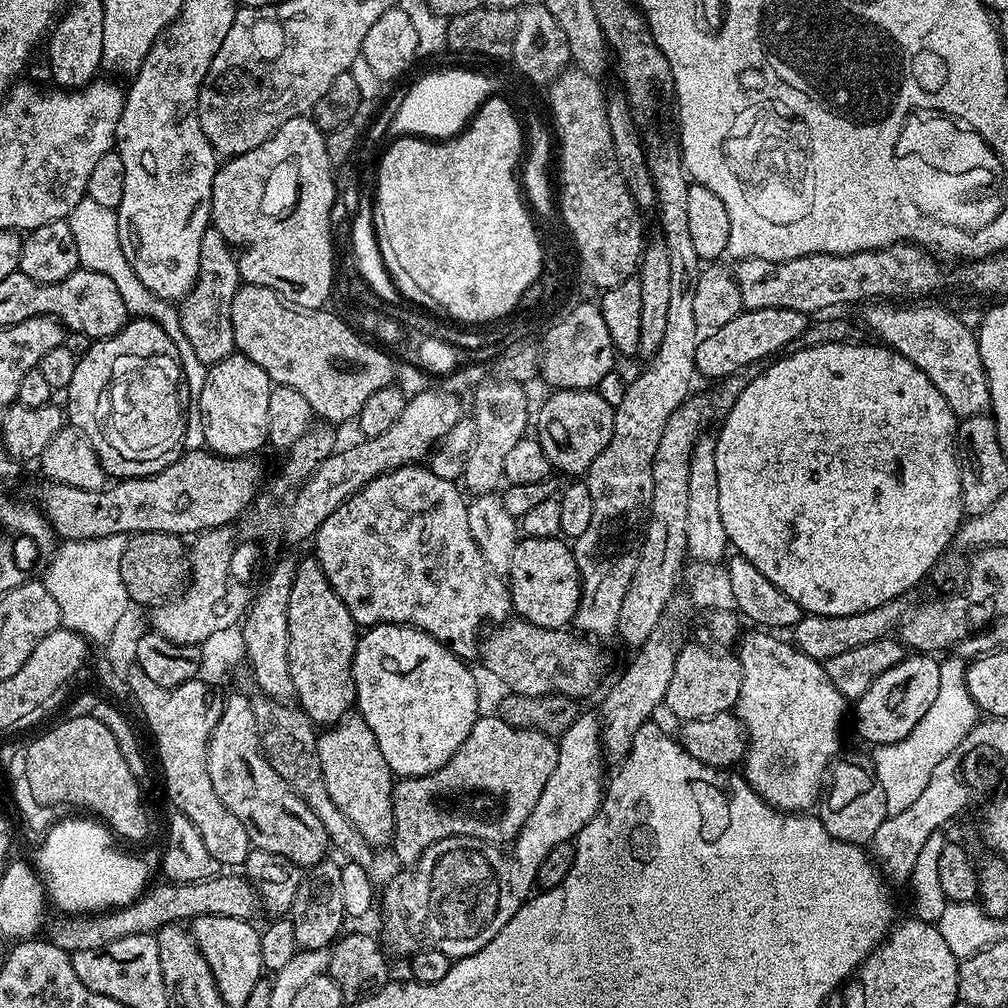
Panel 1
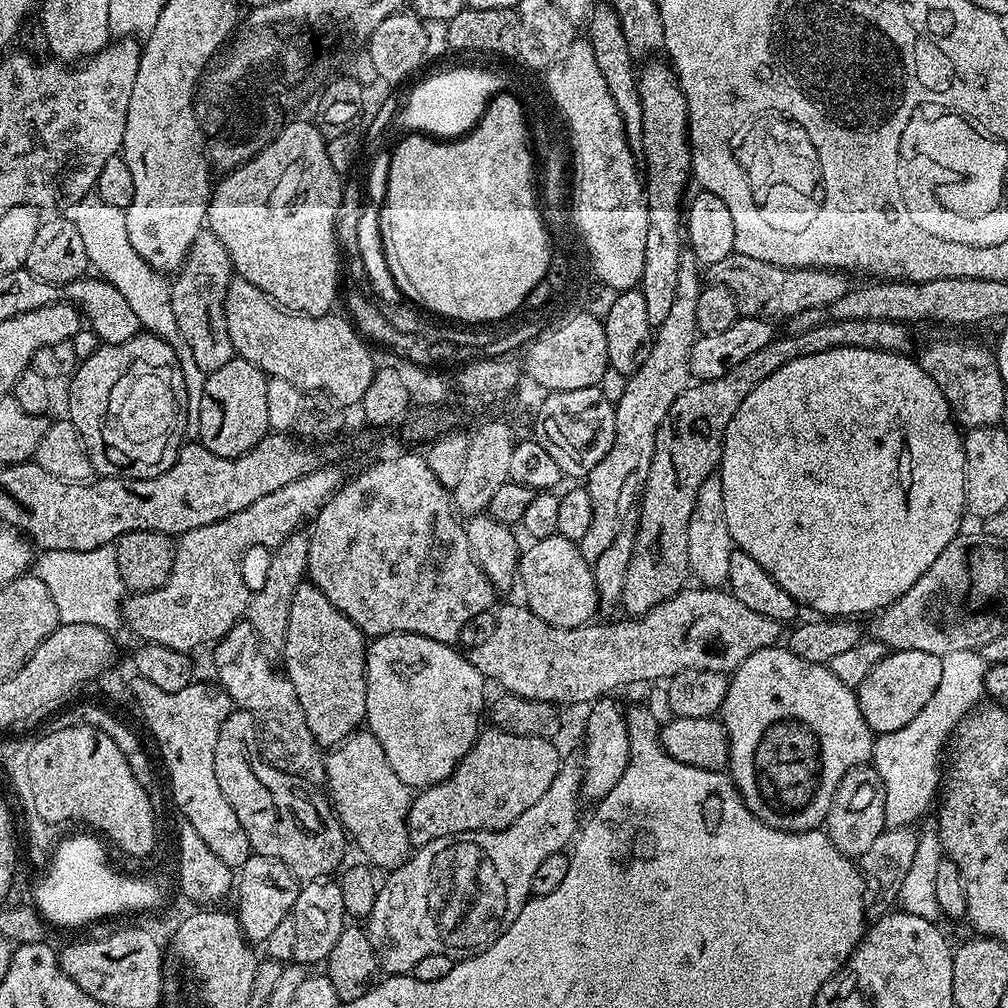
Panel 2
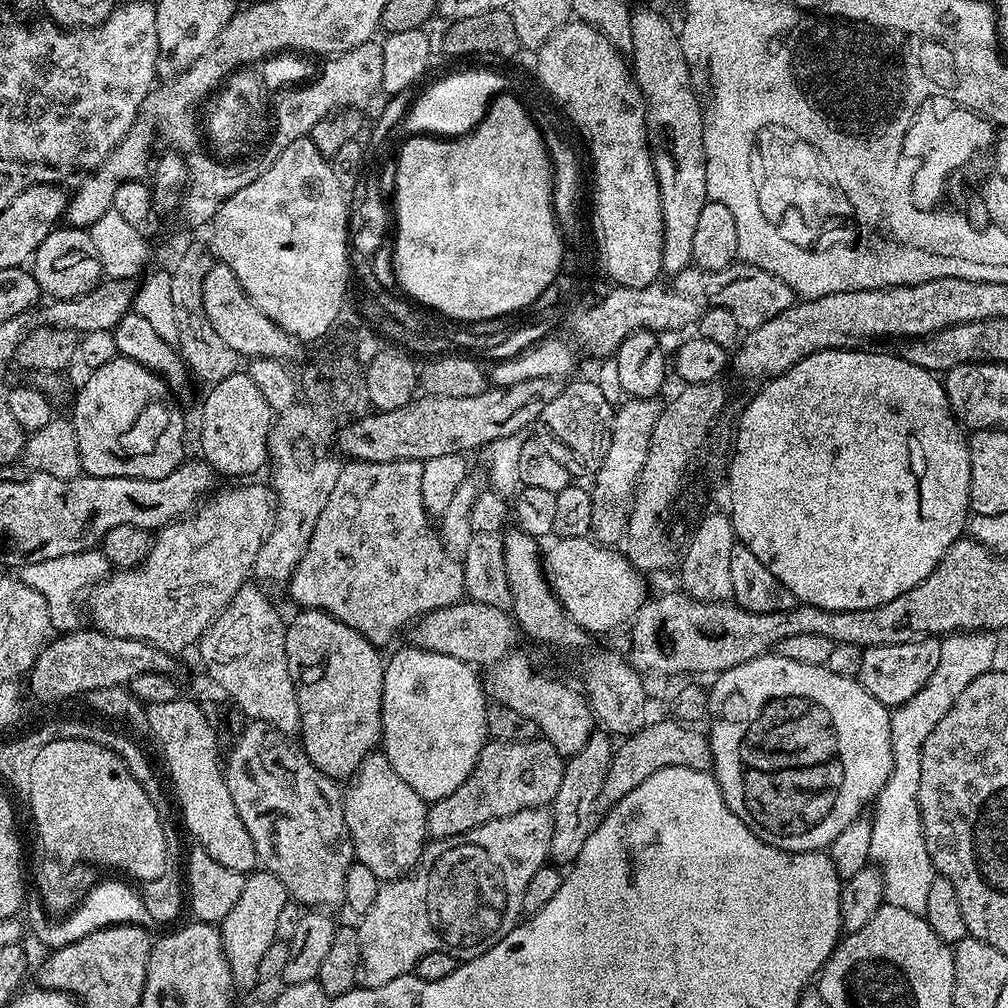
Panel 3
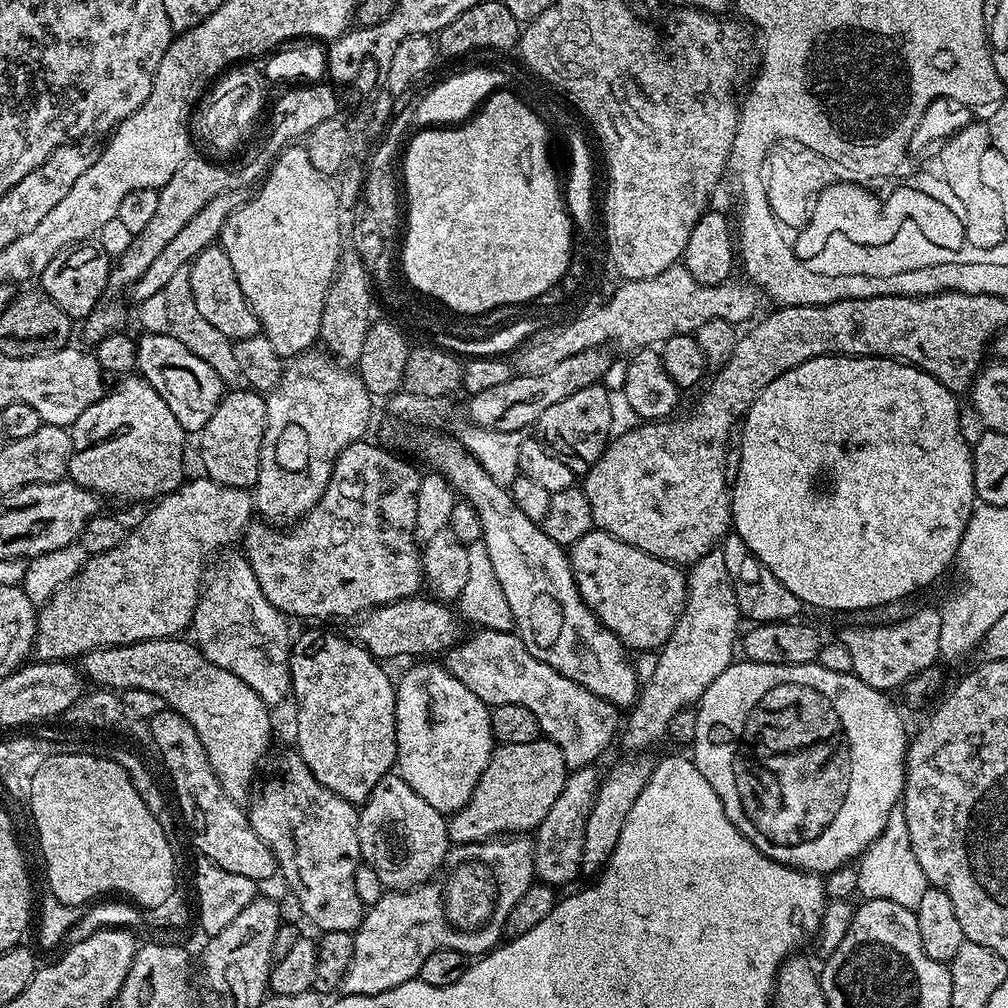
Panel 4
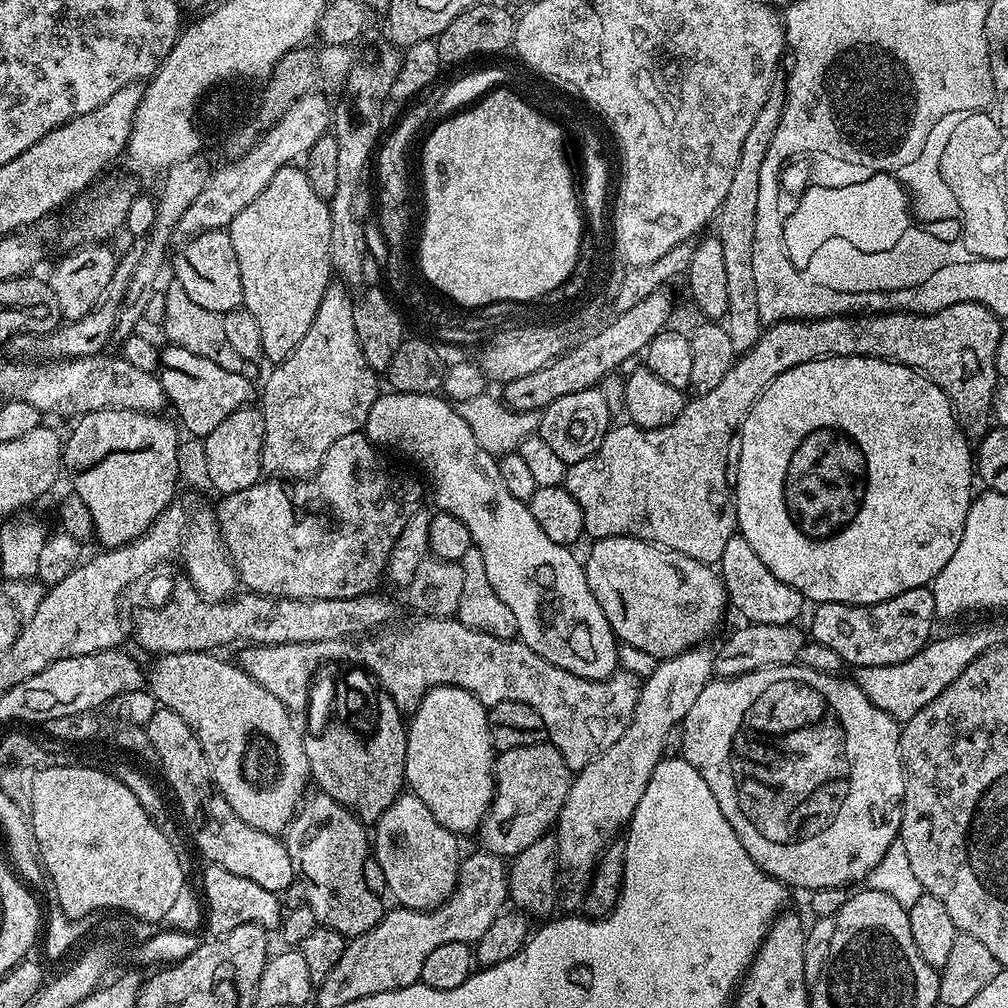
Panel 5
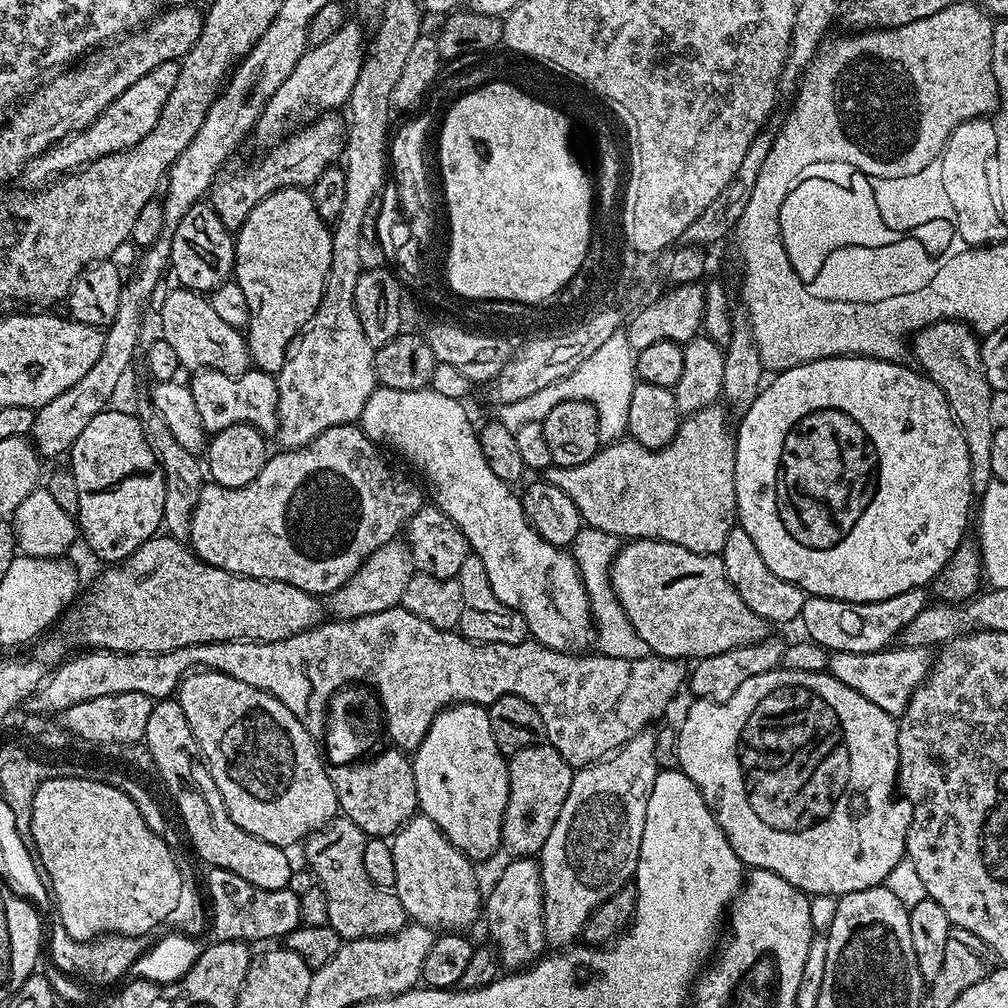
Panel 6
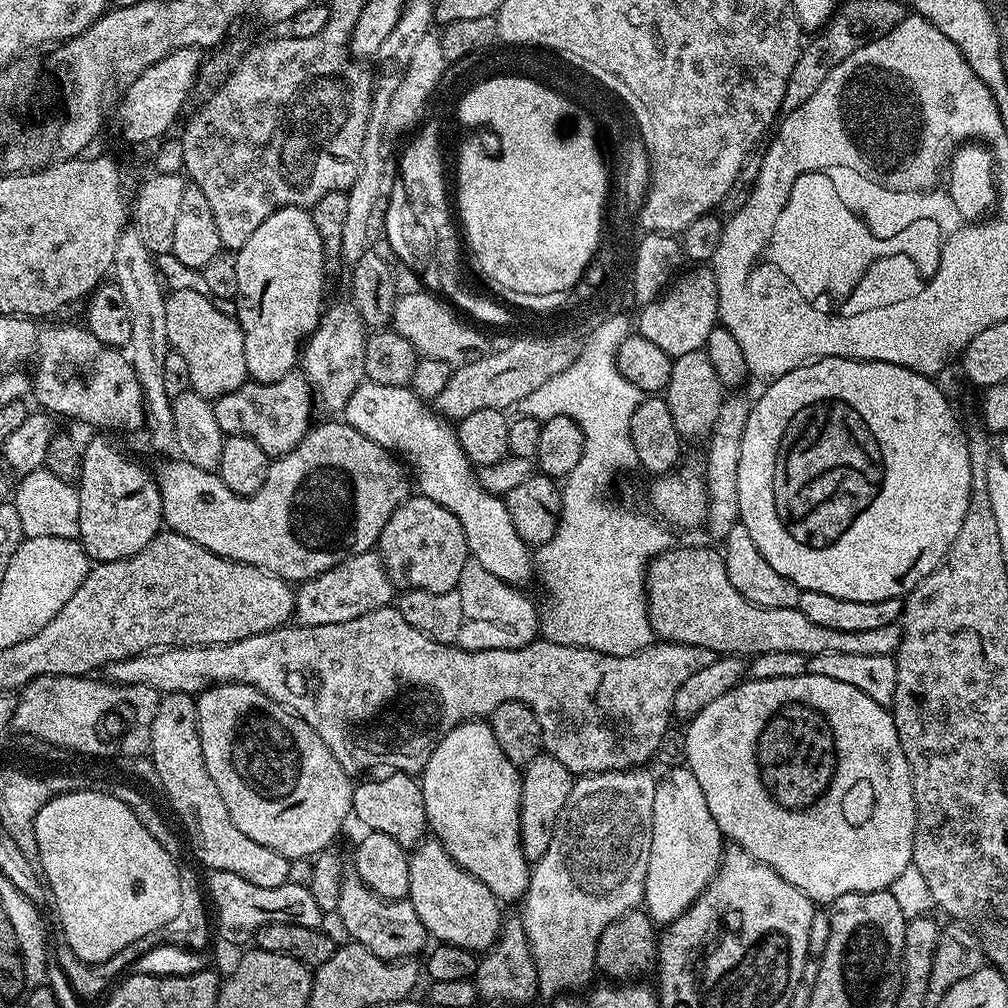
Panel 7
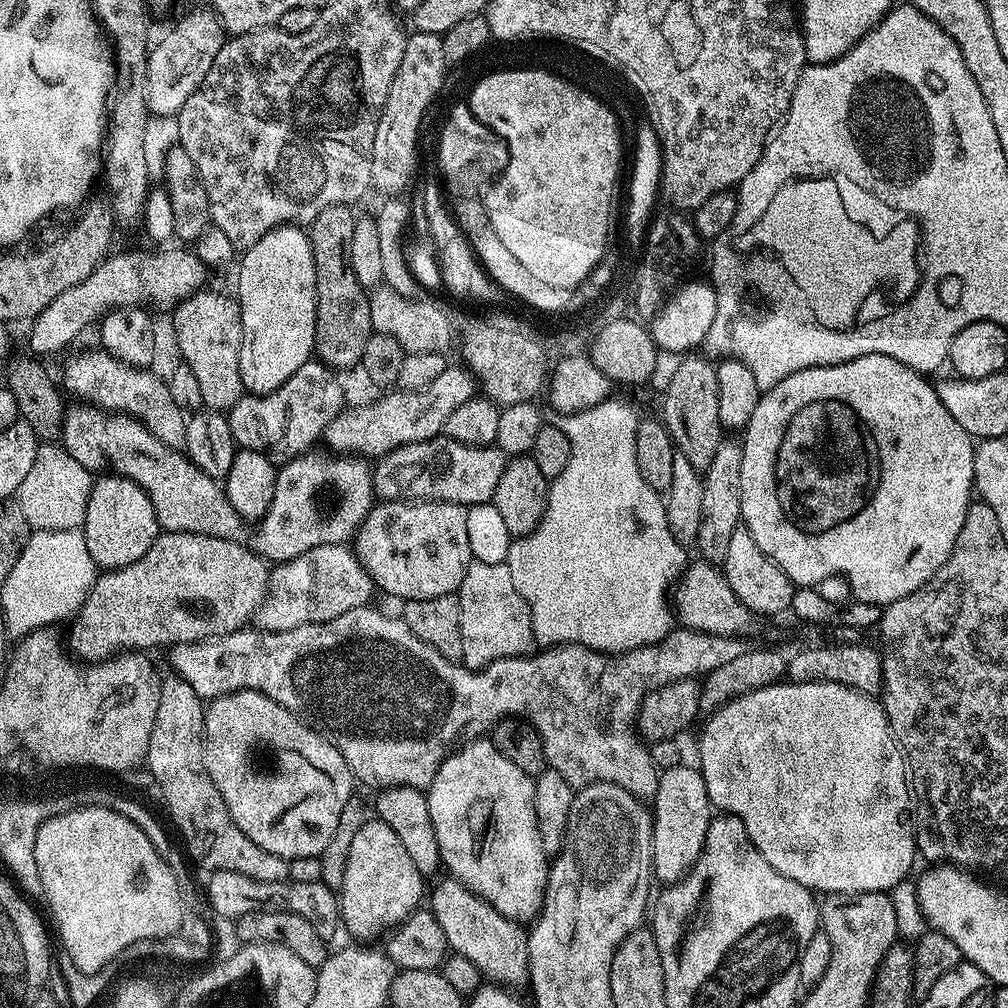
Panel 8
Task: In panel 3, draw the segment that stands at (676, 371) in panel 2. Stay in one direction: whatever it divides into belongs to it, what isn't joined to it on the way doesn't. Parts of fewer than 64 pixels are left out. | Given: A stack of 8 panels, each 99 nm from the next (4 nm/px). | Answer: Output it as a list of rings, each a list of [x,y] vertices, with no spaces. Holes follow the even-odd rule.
[[[625,399],[615,409],[612,418],[612,437],[610,450],[602,466],[594,473],[596,485],[591,485],[592,494],[592,531],[596,543],[616,546],[623,541],[627,530],[628,516],[631,514],[632,499],[636,485],[640,482],[640,471],[644,469],[646,454],[650,450],[650,438],[654,434],[654,422],[658,422],[659,399],[634,400]]]

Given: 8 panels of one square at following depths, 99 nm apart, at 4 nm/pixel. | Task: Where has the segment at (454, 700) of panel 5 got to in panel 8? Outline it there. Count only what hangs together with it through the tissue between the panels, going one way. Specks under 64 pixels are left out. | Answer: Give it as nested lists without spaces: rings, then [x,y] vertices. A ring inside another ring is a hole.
[[[481,738],[468,741],[447,756],[438,774],[434,774],[432,785],[426,790],[430,822],[434,822],[434,834],[438,838],[440,862],[445,869],[452,871],[449,872],[451,879],[478,894],[478,898],[490,902],[498,914],[523,925],[540,915],[550,867],[550,856],[542,846],[538,818],[534,814],[535,789],[533,777],[518,770],[518,766],[514,766],[506,754],[492,745],[491,739]]]

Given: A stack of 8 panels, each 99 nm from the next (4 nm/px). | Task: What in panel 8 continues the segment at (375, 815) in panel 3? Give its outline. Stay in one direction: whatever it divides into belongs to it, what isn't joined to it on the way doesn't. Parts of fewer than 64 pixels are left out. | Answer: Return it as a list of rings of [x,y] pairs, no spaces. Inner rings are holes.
[[[439,880],[430,888],[430,911],[436,924],[442,928],[442,934],[446,934],[449,949],[470,958],[485,981],[502,983],[518,990],[525,987],[528,984],[528,933],[525,925],[515,924],[510,918],[498,914],[490,902],[478,898],[478,894],[457,880]]]

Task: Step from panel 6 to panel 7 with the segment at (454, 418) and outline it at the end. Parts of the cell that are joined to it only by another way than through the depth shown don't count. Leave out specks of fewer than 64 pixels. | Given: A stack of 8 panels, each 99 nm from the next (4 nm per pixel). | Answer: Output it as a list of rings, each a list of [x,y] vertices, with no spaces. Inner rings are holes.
[[[365,379],[364,383],[359,384],[354,390],[354,394],[350,394],[350,398],[346,402],[344,411],[342,413],[343,423],[354,426],[360,431],[363,436],[370,438],[370,442],[374,442],[378,446],[388,449],[393,454],[398,454],[399,459],[403,461],[409,469],[412,468],[416,471],[416,476],[420,479],[420,488],[418,488],[419,495],[430,498],[434,502],[438,502],[442,506],[446,506],[446,510],[450,510],[458,518],[458,522],[462,522],[462,530],[466,534],[466,542],[468,543],[468,550],[471,559],[476,560],[485,570],[490,570],[490,574],[494,574],[494,578],[502,578],[507,584],[513,586],[520,586],[524,579],[529,575],[530,577],[534,572],[534,556],[530,551],[527,544],[522,542],[522,538],[518,538],[518,530],[514,530],[514,522],[510,518],[510,510],[508,509],[507,503],[501,497],[495,496],[494,494],[487,492],[485,488],[480,487],[479,479],[474,475],[474,465],[466,458],[466,454],[462,450],[462,446],[458,442],[456,437],[456,429],[449,421],[445,420],[443,416],[437,414],[435,411],[429,410],[424,412],[426,408],[425,401],[419,400],[418,397],[412,392],[411,387],[408,386],[382,386],[378,382],[373,380]]]

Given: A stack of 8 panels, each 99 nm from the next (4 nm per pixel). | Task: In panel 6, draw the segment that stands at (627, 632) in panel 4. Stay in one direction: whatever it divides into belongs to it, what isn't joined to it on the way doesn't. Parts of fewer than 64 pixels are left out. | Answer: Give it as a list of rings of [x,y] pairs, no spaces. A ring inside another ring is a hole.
[[[632,540],[631,542],[625,543],[620,551],[616,553],[616,557],[613,558],[612,567],[610,569],[610,579],[612,582],[612,592],[618,598],[622,610],[630,622],[630,626],[634,626],[638,638],[642,638],[642,642],[646,642],[646,646],[651,655],[664,656],[667,660],[695,662],[707,656],[722,654],[722,650],[734,650],[734,646],[761,644],[761,642],[768,639],[770,635],[770,625],[768,621],[760,618],[758,614],[754,614],[754,610],[750,610],[750,606],[746,606],[746,602],[742,602],[742,598],[738,598],[738,590],[734,590],[734,586],[730,586],[730,578],[726,578],[726,566],[721,562],[719,555],[707,556],[706,554],[698,554],[694,550],[686,550],[686,546],[678,546],[674,542]]]

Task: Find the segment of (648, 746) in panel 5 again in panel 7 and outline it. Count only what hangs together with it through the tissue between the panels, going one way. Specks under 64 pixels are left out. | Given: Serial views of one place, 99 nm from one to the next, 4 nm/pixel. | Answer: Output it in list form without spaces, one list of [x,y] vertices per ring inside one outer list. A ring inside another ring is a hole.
[[[643,767],[625,770],[622,772],[594,772],[591,776],[581,776],[573,783],[570,790],[570,798],[566,798],[566,806],[562,806],[562,814],[554,822],[554,830],[550,838],[550,846],[546,849],[546,854],[538,858],[531,865],[528,874],[528,891],[522,897],[524,904],[524,929],[526,938],[530,946],[530,954],[534,958],[534,966],[538,974],[536,987],[541,997],[556,998],[561,994],[572,994],[580,988],[588,979],[591,978],[592,972],[597,971],[596,966],[596,947],[598,938],[602,938],[602,930],[610,926],[622,914],[626,914],[631,908],[641,907],[644,903],[644,883],[648,873],[648,863],[650,862],[650,842],[652,841],[652,819],[654,818],[654,794],[658,783],[657,777],[652,777],[650,773],[644,772]]]

